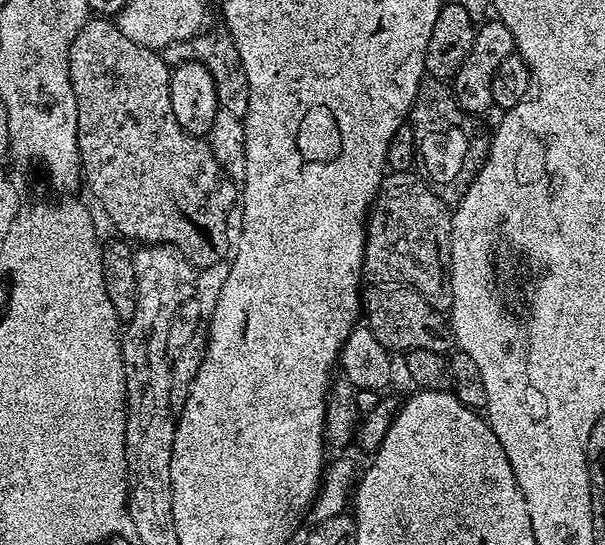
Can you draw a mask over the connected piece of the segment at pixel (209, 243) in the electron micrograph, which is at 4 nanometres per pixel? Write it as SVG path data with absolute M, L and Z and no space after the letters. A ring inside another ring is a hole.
M91 17L88 18L86 25L81 29L81 33L77 33L77 37L73 37L73 45L69 49L69 77L71 78L71 84L73 85L73 97L77 97L77 141L79 142L79 163L83 167L83 174L81 176L82 182L85 187L95 194L95 199L97 202L103 206L103 211L105 214L111 218L111 223L116 227L118 234L122 236L124 240L132 241L131 239L136 239L136 244L139 245L166 245L168 247L174 247L192 267L196 269L202 269L202 267L211 267L214 263L219 263L223 259L223 254L228 254L229 243L227 247L227 218L231 215L231 206L236 206L237 203L237 185L233 180L225 174L219 168L219 163L213 157L211 152L211 147L207 144L206 138L200 137L198 135L190 135L185 133L185 129L181 129L181 125L177 125L177 117L173 117L173 101L169 101L169 85L171 84L171 73L172 68L164 61L162 54L157 51L150 51L145 45L137 45L137 41L129 41L129 37L125 37L125 33L121 33L121 29L116 27L114 22L107 17Z

